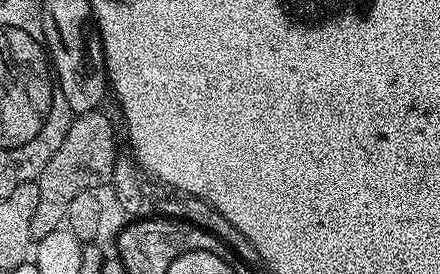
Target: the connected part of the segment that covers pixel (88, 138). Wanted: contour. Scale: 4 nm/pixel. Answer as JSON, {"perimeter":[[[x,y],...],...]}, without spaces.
{"perimeter":[[[102,110],[77,113],[70,121],[68,134],[64,134],[64,142],[60,142],[60,150],[48,158],[44,170],[38,175],[36,183],[40,190],[40,202],[32,217],[35,241],[43,240],[52,234],[52,230],[63,227],[68,214],[68,202],[72,202],[76,194],[109,185],[113,178],[120,143],[114,137],[113,122],[104,113]]]}

